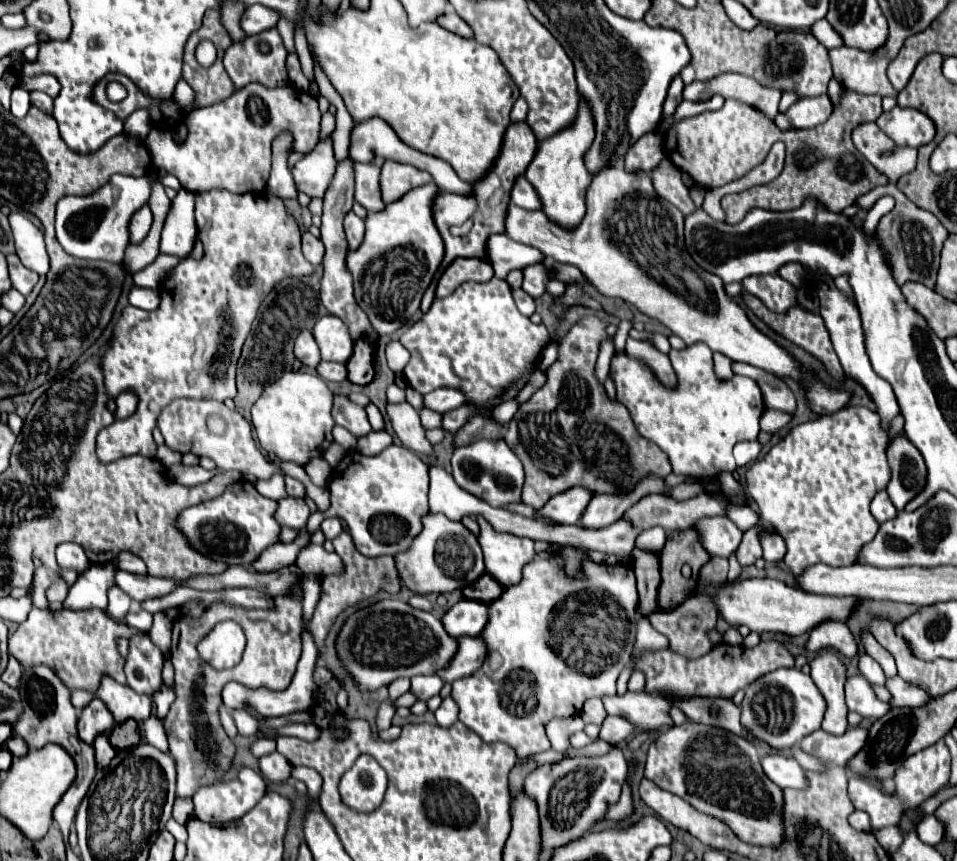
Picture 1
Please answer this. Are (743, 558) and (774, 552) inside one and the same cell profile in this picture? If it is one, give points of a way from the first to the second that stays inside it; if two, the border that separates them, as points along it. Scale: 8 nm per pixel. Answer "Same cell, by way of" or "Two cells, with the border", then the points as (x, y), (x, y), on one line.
Two cells, with the border (763, 557), (763, 546), (761, 543), (762, 536), (764, 534), (774, 533)

